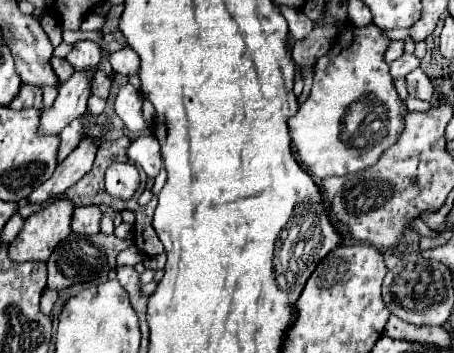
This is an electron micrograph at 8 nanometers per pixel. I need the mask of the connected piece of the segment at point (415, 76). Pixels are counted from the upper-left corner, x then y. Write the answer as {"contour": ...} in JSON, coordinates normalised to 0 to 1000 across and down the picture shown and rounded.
{"contour":[[[932,195],[905,201],[892,218],[892,229],[896,229],[896,263],[905,275],[919,275],[927,286],[949,286],[949,275],[954,275],[954,235],[945,229],[945,218],[936,212]]]}

